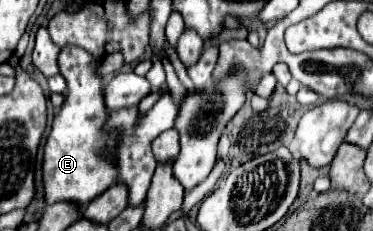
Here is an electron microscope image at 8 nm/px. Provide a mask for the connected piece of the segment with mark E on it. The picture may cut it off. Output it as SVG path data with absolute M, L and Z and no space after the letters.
M66 45L60 49L58 67L60 75L66 79L66 93L44 145L42 183L46 205L68 201L78 209L84 209L116 179L112 159L104 155L114 147L114 141L108 141L108 135L102 131L106 123L106 107L102 97L102 79L96 75L98 65L100 61L94 61L92 55L76 45Z

